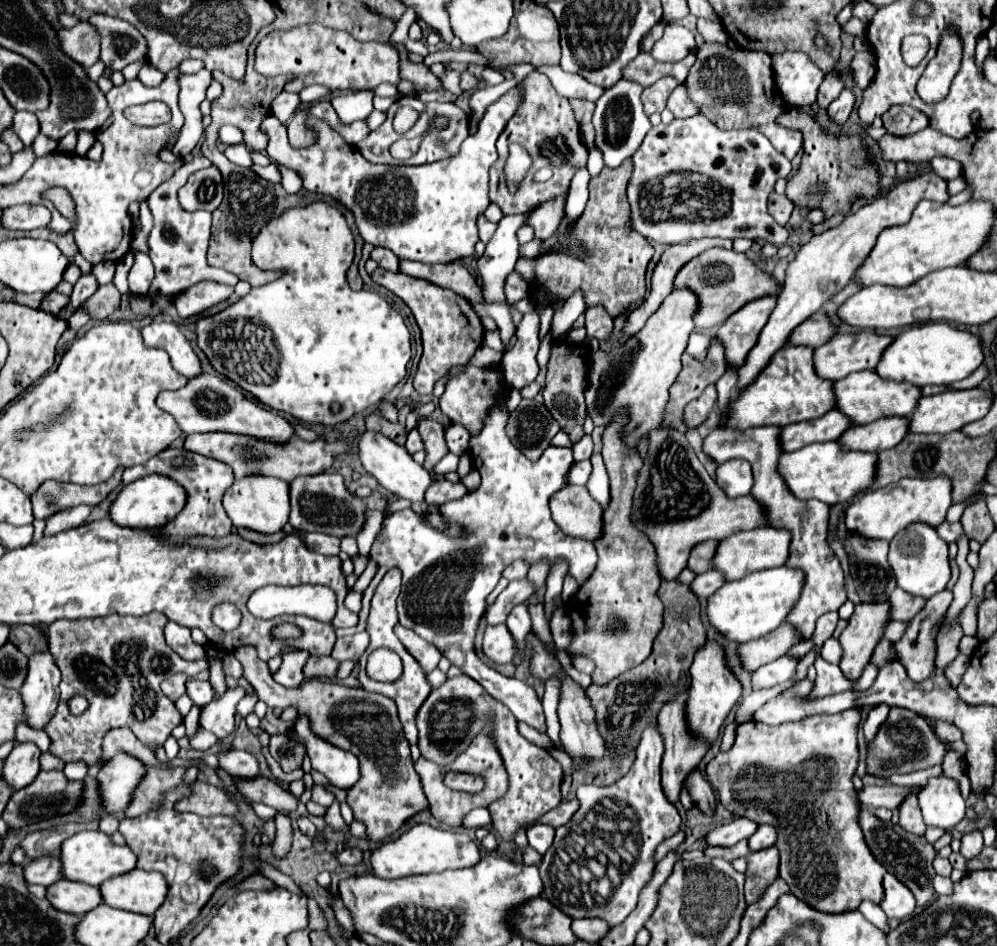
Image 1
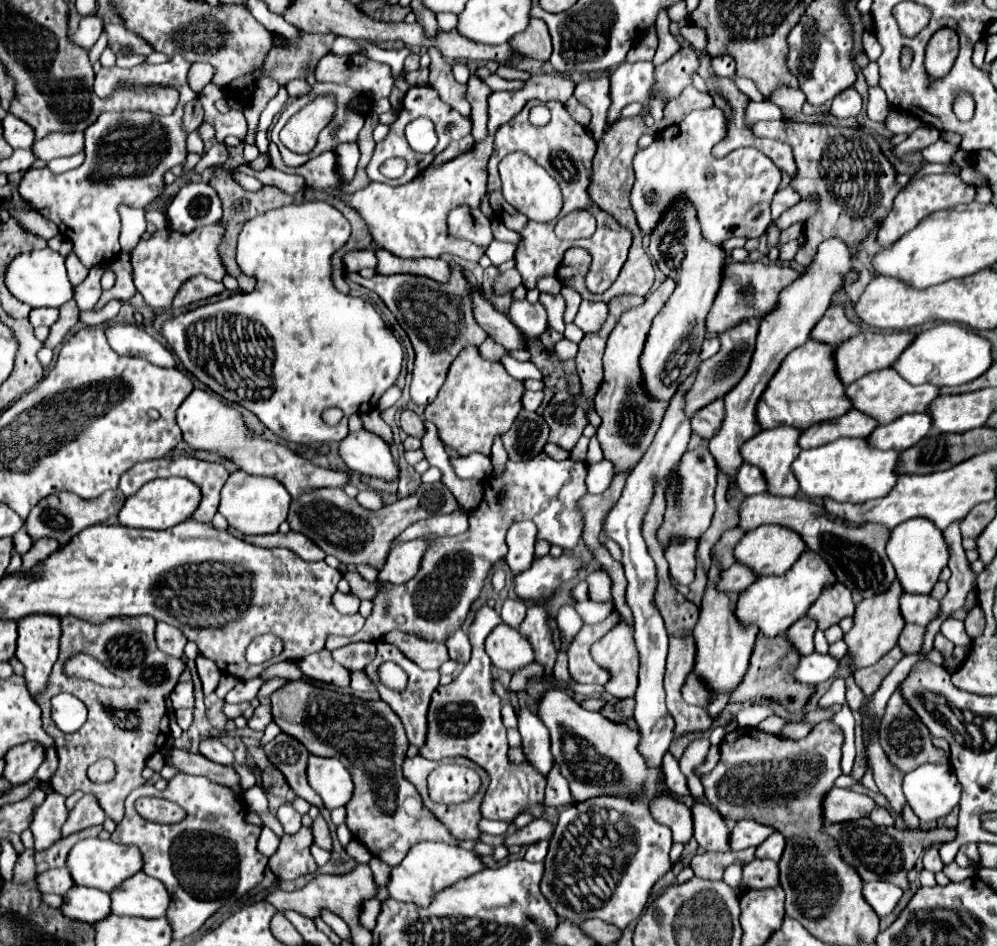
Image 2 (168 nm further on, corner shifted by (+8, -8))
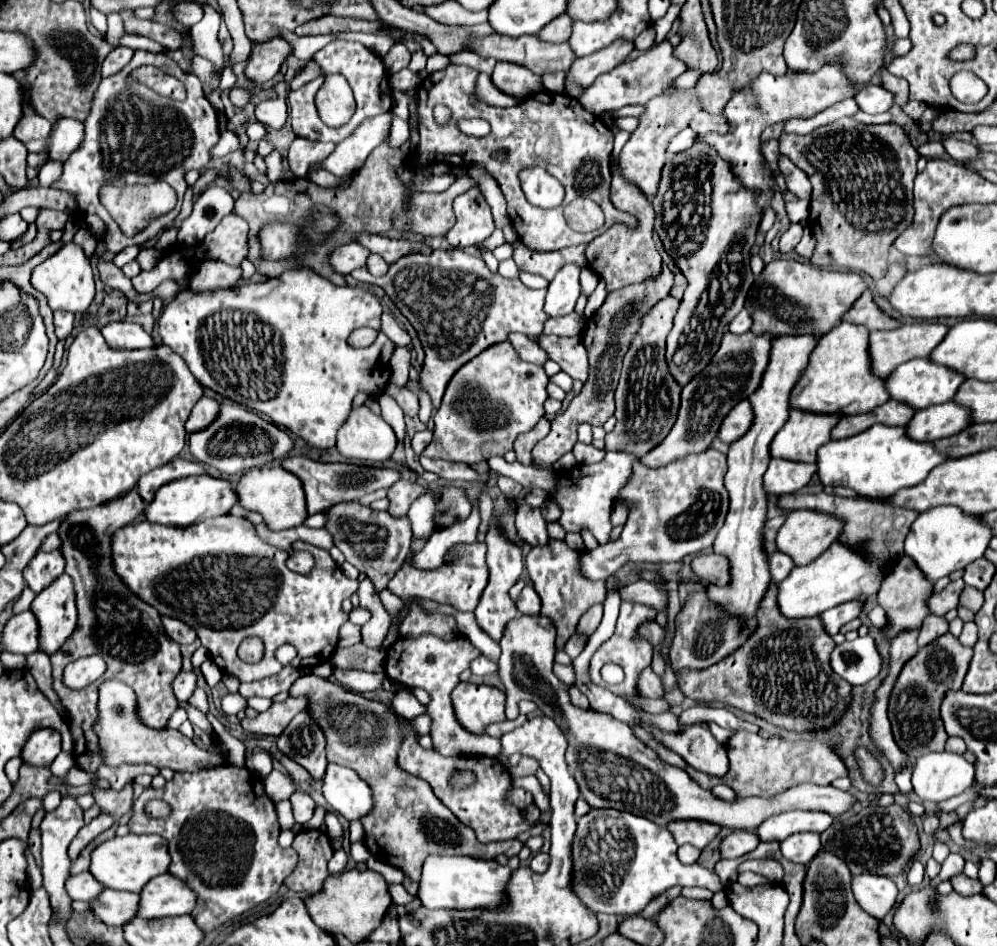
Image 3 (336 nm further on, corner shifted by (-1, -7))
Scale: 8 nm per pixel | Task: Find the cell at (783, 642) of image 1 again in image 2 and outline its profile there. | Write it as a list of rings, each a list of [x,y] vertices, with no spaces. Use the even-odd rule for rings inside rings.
[[[800,618],[796,624],[792,624],[784,636],[788,640],[788,644],[800,654],[800,656],[806,656],[806,654],[812,654],[814,652],[814,632],[816,632],[816,622],[814,620],[808,620],[808,618]]]

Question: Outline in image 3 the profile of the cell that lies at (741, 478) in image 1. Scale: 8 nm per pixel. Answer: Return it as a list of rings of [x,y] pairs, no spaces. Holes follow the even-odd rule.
[[[771,459],[769,469],[763,477],[765,491],[771,495],[789,495],[805,487],[813,473],[817,471],[817,463],[797,463],[789,459]]]

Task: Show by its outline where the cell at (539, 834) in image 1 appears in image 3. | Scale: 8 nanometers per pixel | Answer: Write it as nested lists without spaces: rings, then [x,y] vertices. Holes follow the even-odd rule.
[[[537,853],[537,855],[531,859],[529,867],[531,867],[535,873],[547,871],[547,867],[549,867],[549,855],[547,855],[547,853]]]

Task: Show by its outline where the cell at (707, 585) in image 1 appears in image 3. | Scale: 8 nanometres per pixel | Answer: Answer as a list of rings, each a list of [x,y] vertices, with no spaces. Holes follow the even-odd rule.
[[[775,553],[769,557],[769,569],[771,569],[771,578],[776,583],[781,583],[789,573],[791,569],[795,567],[793,559],[785,553]]]

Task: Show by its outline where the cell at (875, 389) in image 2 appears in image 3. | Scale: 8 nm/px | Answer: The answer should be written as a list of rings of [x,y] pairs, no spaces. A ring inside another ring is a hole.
[[[925,357],[925,359],[911,359],[911,361],[899,365],[897,371],[893,371],[887,377],[887,391],[889,391],[891,399],[905,401],[913,409],[923,409],[923,407],[929,407],[929,405],[935,405],[935,403],[951,401],[965,379],[967,377],[961,375],[959,371],[953,371],[949,367],[943,367],[943,365],[937,365],[929,357]]]

